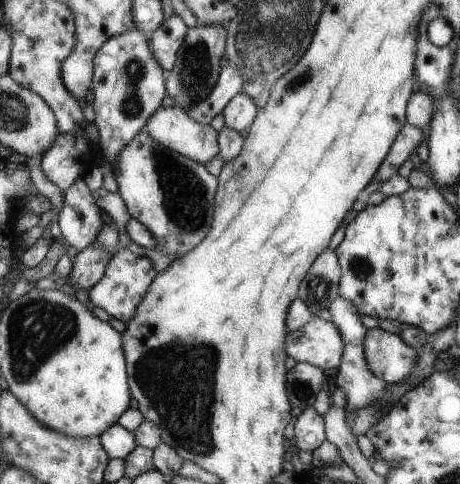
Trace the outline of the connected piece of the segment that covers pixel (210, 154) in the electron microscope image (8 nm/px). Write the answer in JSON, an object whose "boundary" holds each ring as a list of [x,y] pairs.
{"boundary":[[[160,107],[142,129],[155,138],[155,142],[169,146],[178,154],[185,156],[187,159],[193,159],[198,164],[205,165],[219,154],[218,131],[211,124],[202,124],[195,122],[186,111],[179,107],[163,108]]]}

